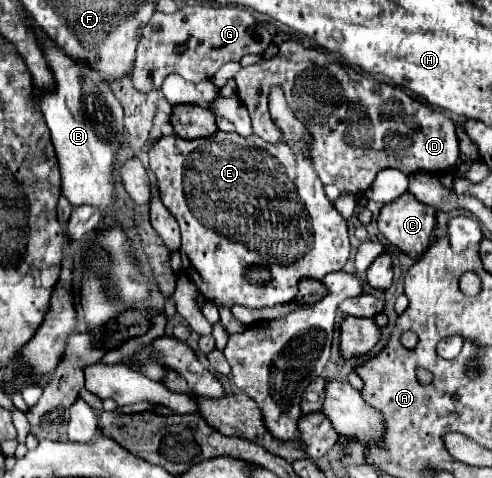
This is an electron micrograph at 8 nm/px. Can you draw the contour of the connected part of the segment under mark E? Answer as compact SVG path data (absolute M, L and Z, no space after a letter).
M281 89L271 91L269 109L285 135L285 141L279 145L265 143L257 137L245 139L237 133L219 131L207 139L161 137L149 149L149 169L159 181L161 201L181 229L181 265L183 269L193 269L191 277L199 293L215 305L261 309L291 303L297 295L299 279L323 279L327 273L341 271L349 259L347 221L327 199L323 183L315 177L311 163L301 153L301 147L311 139L305 125L289 111Z

